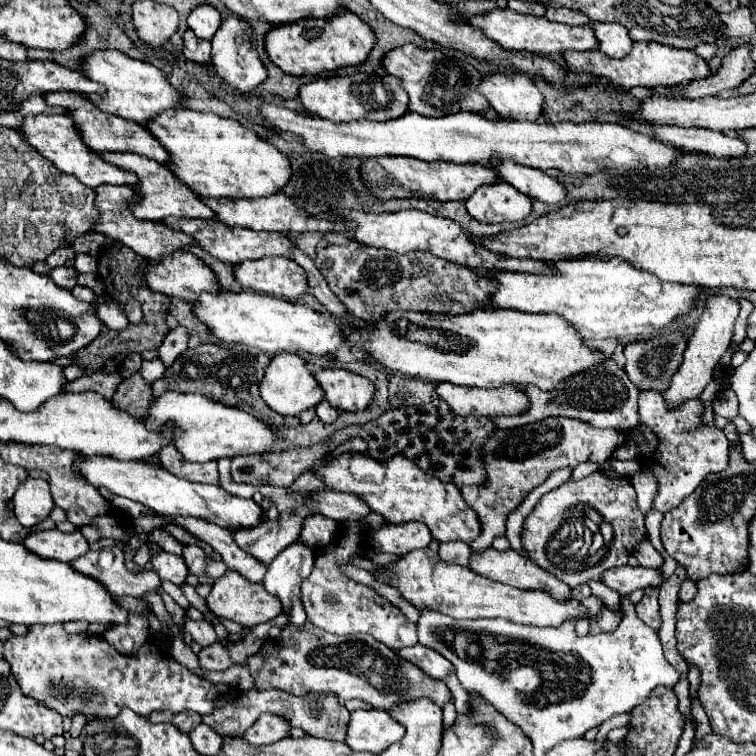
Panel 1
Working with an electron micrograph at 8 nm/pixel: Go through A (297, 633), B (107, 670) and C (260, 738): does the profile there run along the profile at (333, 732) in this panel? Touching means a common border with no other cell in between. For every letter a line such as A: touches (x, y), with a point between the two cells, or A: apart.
A: touches (300, 695)
B: touches (222, 706)
C: touches (270, 714)

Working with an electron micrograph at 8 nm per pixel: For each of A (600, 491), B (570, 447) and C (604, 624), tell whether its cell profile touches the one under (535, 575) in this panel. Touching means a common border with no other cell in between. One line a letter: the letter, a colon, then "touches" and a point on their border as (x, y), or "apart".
A: touches (550, 573)
B: touches (481, 550)
C: apart

